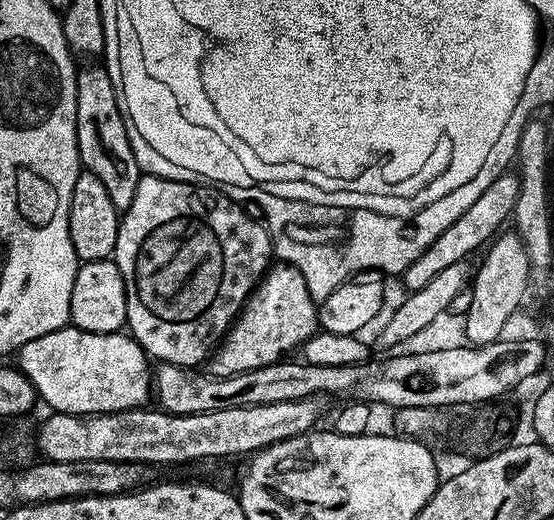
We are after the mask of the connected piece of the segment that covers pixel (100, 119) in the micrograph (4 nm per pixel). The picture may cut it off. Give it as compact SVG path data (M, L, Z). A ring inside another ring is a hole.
M101 63L87 64L90 64L87 68L79 67L74 77L78 158L85 171L100 178L104 190L108 190L108 198L112 198L112 206L125 210L128 206L132 206L132 197L136 195L138 179L144 173L137 164L136 154L129 142L128 130L112 78Z

